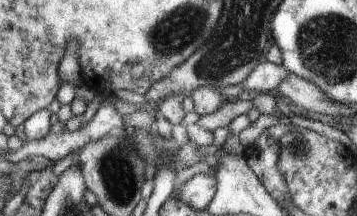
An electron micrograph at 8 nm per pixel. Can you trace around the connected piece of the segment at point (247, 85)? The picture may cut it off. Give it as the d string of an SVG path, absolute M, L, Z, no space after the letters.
M262 62L255 67L255 71L252 71L246 80L242 81L243 96L254 93L271 93L273 89L277 89L283 83L283 79L289 73L291 71L283 65L283 62L281 64Z

